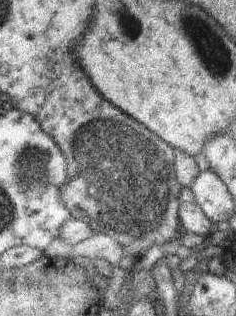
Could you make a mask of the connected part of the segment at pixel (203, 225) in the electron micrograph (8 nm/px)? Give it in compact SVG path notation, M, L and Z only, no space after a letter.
M182 188L179 193L179 220L183 231L197 236L209 236L215 229L212 223L194 201L192 192Z

